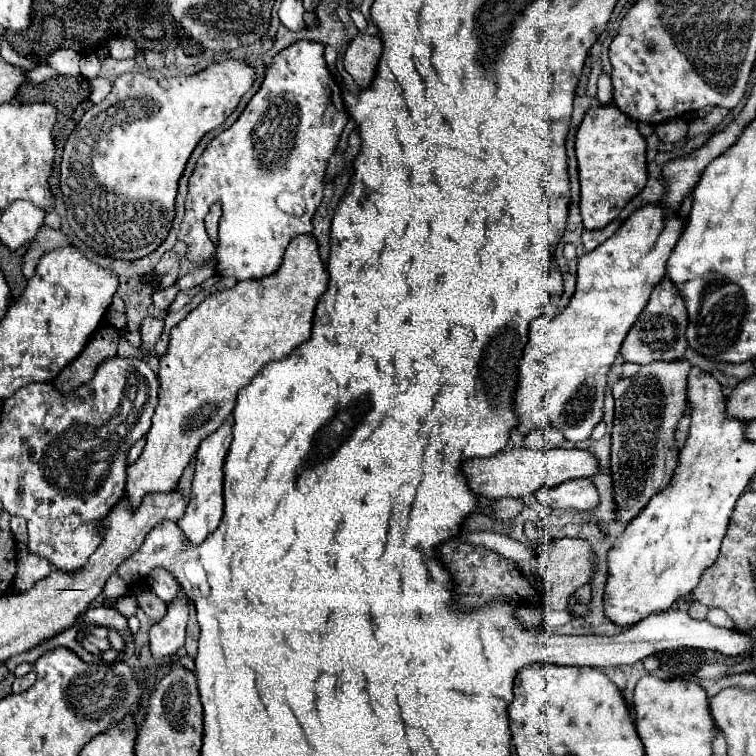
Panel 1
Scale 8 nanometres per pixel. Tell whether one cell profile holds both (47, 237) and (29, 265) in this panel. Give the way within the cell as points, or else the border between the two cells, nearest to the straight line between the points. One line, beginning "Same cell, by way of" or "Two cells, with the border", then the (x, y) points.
Same cell, by way of (35, 252)

